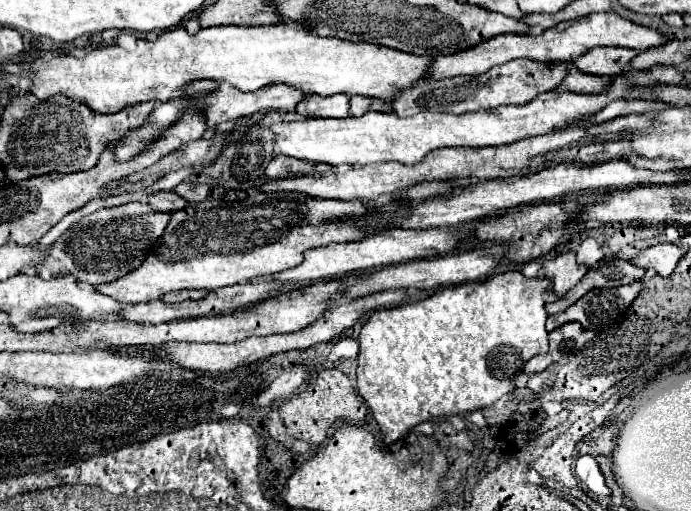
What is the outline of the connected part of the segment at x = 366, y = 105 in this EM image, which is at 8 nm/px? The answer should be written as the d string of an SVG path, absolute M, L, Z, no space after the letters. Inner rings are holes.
M350 97L350 115L358 117L358 115L366 113L370 109L372 101L374 99L370 99L370 97Z

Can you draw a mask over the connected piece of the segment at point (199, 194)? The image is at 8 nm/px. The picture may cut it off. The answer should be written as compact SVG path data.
M180 183L180 185L174 187L174 191L180 197L184 197L186 201L190 201L190 203L200 203L200 201L204 201L208 197L210 187L208 185L200 185L200 183Z

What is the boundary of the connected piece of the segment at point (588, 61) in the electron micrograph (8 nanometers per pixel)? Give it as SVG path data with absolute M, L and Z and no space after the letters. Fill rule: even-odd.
M596 47L588 51L586 55L574 59L574 65L590 75L600 77L614 77L630 67L630 61L638 55L634 49L622 49L622 47Z

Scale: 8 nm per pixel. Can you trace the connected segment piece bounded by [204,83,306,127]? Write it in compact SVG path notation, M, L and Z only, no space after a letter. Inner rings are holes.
M222 83L218 93L212 93L204 99L204 113L208 119L208 125L222 125L228 121L236 121L244 115L254 115L254 113L268 113L268 111L278 111L278 113L286 113L286 111L294 111L296 105L304 99L306 95L302 95L302 91L296 91L296 87L286 87L284 83L278 83L274 87L262 87L260 91L254 93L240 93L236 87L232 87L230 83Z

